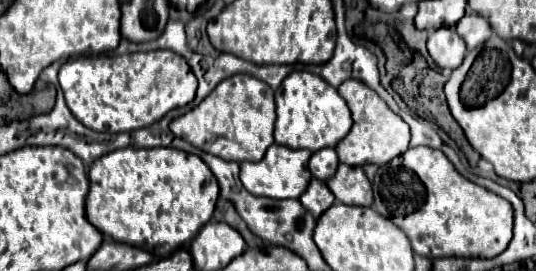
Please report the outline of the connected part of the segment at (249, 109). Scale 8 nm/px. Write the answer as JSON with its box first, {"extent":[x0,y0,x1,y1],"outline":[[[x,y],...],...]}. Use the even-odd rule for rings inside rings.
{"extent":[169,73,275,161],"outline":[[[239,73],[225,79],[215,87],[215,91],[205,97],[195,109],[171,121],[169,129],[175,137],[217,155],[225,161],[259,161],[273,143],[273,123],[275,123],[275,103],[273,89],[257,77]]]}

